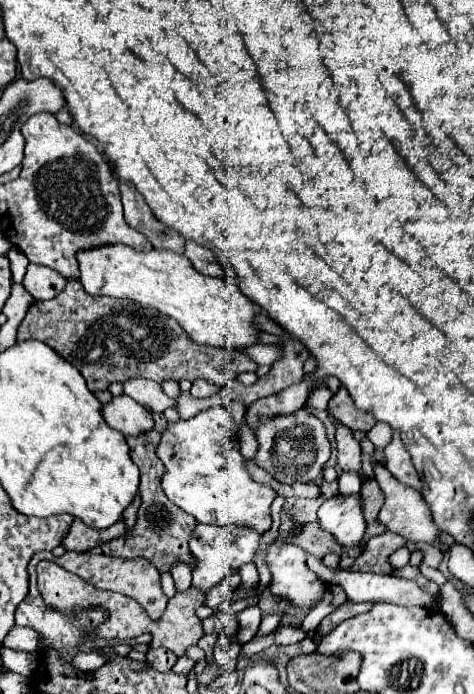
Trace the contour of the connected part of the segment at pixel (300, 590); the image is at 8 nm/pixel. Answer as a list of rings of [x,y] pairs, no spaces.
[[[272,543],[268,547],[266,563],[272,571],[272,593],[286,597],[290,603],[304,611],[316,607],[322,601],[326,587],[308,569],[304,551],[298,545]]]

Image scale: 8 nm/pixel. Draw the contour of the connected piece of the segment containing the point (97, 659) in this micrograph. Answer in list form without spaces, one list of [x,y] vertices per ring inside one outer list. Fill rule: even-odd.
[[[78,651],[76,655],[72,655],[72,667],[88,671],[88,673],[92,673],[92,671],[100,669],[102,665],[106,665],[104,661],[108,661],[108,659],[102,657],[100,653],[80,653]]]

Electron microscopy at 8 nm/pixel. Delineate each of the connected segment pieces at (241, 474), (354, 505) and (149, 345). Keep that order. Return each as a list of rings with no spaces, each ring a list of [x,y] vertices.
[[[212,407],[200,411],[196,417],[188,421],[168,421],[168,427],[162,431],[162,437],[156,445],[156,455],[164,463],[166,473],[162,475],[162,489],[170,501],[174,501],[180,509],[192,515],[198,523],[218,525],[218,527],[244,527],[258,535],[264,535],[270,525],[270,505],[276,499],[276,491],[270,485],[258,483],[246,469],[246,461],[238,449],[236,425],[226,407]]]
[[[336,495],[332,499],[326,499],[318,509],[318,523],[324,531],[332,533],[336,541],[346,547],[344,557],[340,559],[340,567],[350,567],[360,555],[360,549],[356,549],[356,543],[362,541],[362,535],[366,531],[362,497]]]
[[[68,281],[58,297],[30,305],[28,315],[18,327],[18,341],[28,339],[46,343],[74,365],[92,393],[108,389],[110,383],[124,383],[134,377],[152,379],[156,383],[164,379],[180,381],[184,377],[194,381],[206,377],[218,387],[224,387],[240,373],[258,369],[258,365],[240,351],[232,351],[230,355],[224,349],[194,343],[172,317],[156,309],[142,307],[130,299],[90,297],[80,281]]]

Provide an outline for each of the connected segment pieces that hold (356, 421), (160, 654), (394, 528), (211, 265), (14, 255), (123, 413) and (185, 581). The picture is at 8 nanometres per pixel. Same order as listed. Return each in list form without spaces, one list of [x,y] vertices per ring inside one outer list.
[[[340,387],[340,391],[336,393],[336,419],[346,427],[354,431],[364,431],[364,433],[370,431],[372,425],[376,423],[372,413],[364,413],[354,407],[354,401],[348,395],[346,387]]]
[[[148,649],[146,651],[146,663],[154,667],[156,671],[170,671],[172,665],[176,663],[176,655],[170,649]]]
[[[380,463],[374,465],[374,473],[376,473],[376,481],[380,483],[384,495],[386,495],[386,501],[380,509],[380,515],[378,515],[378,523],[382,523],[388,531],[396,533],[396,535],[402,535],[406,541],[412,541],[412,543],[418,543],[418,541],[424,541],[424,543],[440,543],[438,541],[438,529],[432,521],[432,515],[430,515],[430,509],[422,497],[422,493],[414,487],[408,487],[404,483],[400,483],[388,469],[384,469]]]
[[[186,241],[184,257],[188,257],[192,261],[196,271],[200,271],[204,275],[212,275],[212,277],[224,277],[224,271],[222,271],[220,263],[216,261],[216,257],[210,249],[196,245],[194,241]]]
[[[16,247],[10,249],[8,259],[10,259],[10,267],[12,267],[12,281],[14,283],[22,283],[24,273],[26,273],[26,267],[28,267],[28,259]]]
[[[128,395],[114,397],[110,403],[106,403],[102,407],[102,417],[112,429],[124,433],[126,437],[138,437],[138,433],[146,433],[146,429],[154,425],[152,415]]]
[[[176,561],[172,567],[170,567],[170,573],[174,577],[174,583],[176,583],[176,589],[178,591],[184,591],[190,587],[192,583],[192,569],[188,563],[182,563],[182,561]]]

